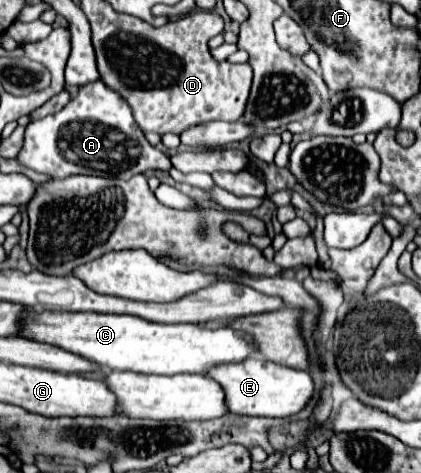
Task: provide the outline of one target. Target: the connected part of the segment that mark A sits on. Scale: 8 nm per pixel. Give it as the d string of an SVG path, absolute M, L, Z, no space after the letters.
M102 81L80 87L80 93L58 113L32 121L16 159L38 173L64 179L70 175L98 175L130 179L154 169L170 169L170 159L152 147L136 127L126 101Z

